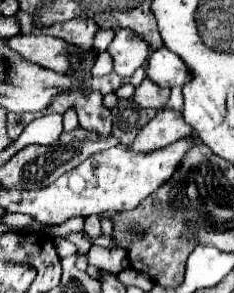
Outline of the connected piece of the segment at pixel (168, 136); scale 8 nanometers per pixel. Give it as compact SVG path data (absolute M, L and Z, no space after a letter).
M159 110L137 134L135 142L127 148L131 152L153 152L173 144L175 140L187 138L191 134L185 120L181 120L181 112L175 110Z

